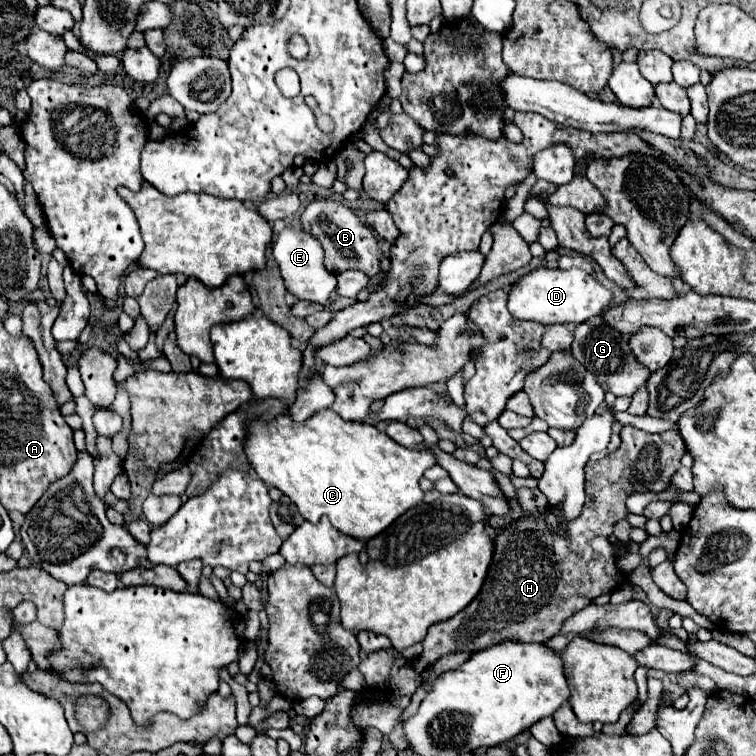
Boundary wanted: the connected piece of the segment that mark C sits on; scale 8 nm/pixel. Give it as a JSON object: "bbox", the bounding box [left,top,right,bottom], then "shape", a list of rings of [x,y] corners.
{"bbox":[243,408,437,540],"shape":[[[287,408],[283,414],[275,416],[269,422],[249,418],[245,426],[247,434],[243,440],[243,450],[255,474],[267,486],[275,486],[285,496],[289,496],[305,520],[315,524],[321,516],[329,516],[329,522],[339,532],[359,540],[375,538],[403,512],[417,506],[423,500],[419,478],[427,468],[437,464],[437,458],[429,450],[419,452],[415,448],[405,448],[371,424],[341,420],[331,408],[315,412],[305,422],[293,422]]]}

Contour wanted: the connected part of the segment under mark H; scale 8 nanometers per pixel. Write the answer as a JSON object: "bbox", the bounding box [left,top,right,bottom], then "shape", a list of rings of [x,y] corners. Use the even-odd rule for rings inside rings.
{"bbox":[413,426,685,674],"shape":[[[625,426],[621,432],[621,446],[607,454],[599,462],[587,462],[585,466],[585,492],[587,502],[579,518],[571,520],[569,524],[561,526],[557,520],[557,514],[547,510],[547,514],[539,520],[535,516],[525,516],[519,522],[513,522],[505,530],[501,530],[495,536],[495,556],[493,564],[489,568],[487,580],[477,594],[477,598],[461,612],[457,612],[453,618],[437,622],[429,628],[425,640],[423,640],[423,652],[417,660],[413,660],[413,668],[421,674],[427,668],[431,668],[441,656],[453,654],[453,652],[477,652],[483,648],[489,648],[493,644],[505,642],[505,640],[517,640],[517,642],[547,642],[555,634],[559,634],[563,622],[579,612],[581,608],[589,606],[593,598],[599,594],[611,594],[617,588],[623,586],[625,574],[615,568],[615,552],[609,544],[609,536],[613,534],[613,526],[625,518],[627,506],[625,500],[629,496],[629,490],[633,492],[661,492],[671,486],[671,476],[681,468],[681,458],[685,454],[683,438],[677,432],[663,432],[663,434],[649,434],[643,430],[637,430],[633,426]],[[555,528],[563,528],[569,532],[569,538],[553,532]]]}

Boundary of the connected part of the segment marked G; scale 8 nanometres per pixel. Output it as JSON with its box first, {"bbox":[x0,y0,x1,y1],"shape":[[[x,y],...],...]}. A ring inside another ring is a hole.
{"bbox":[573,324,649,396],"shape":[[[579,324],[573,330],[573,356],[585,364],[585,368],[591,374],[597,374],[595,378],[599,380],[599,384],[603,386],[603,390],[615,394],[615,396],[633,396],[635,390],[647,382],[649,372],[645,372],[645,368],[639,368],[639,362],[635,360],[635,356],[631,356],[631,348],[629,344],[623,340],[623,336],[619,336],[619,332],[615,332],[613,328],[609,328],[607,324]]]}

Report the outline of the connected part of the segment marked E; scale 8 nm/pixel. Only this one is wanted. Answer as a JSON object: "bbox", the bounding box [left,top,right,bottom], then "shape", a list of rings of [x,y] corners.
{"bbox":[273,226,335,306],"shape":[[[287,226],[277,236],[277,242],[273,246],[273,258],[279,264],[281,278],[289,294],[293,294],[297,300],[317,302],[323,306],[329,304],[329,294],[335,292],[335,274],[325,270],[323,248],[317,240],[313,240],[313,236],[307,236],[307,232],[303,232],[301,228]]]}

